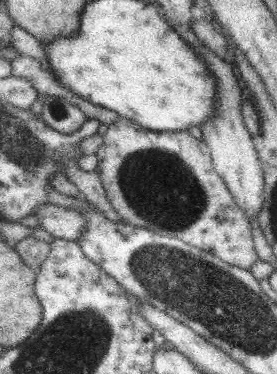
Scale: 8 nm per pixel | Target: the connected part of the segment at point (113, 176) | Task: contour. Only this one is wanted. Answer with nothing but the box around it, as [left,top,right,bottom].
[95,118,256,270]

